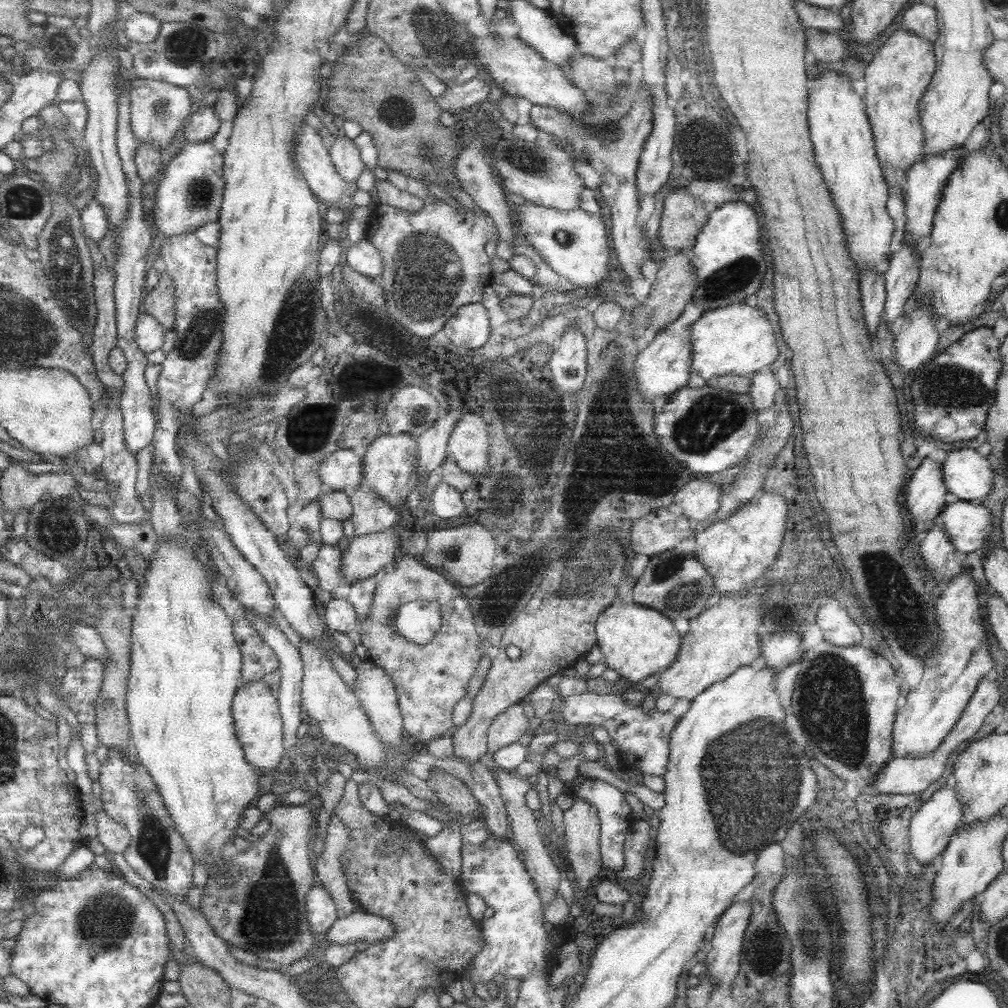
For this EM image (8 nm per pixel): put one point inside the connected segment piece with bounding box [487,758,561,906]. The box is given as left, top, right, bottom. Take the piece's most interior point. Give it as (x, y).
(525, 833)

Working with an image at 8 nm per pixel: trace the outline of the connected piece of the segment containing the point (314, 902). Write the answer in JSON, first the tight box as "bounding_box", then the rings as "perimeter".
{"bounding_box":[307,887,340,934],"perimeter":[[[316,887],[308,896],[307,902],[312,930],[316,934],[329,934],[331,928],[340,920],[338,906],[330,891],[325,887]]]}

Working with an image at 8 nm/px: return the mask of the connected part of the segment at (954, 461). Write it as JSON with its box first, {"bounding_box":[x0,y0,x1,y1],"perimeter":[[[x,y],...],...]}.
{"bounding_box":[941,449,993,504],"perimeter":[[[974,449],[950,450],[941,465],[947,492],[959,500],[979,504],[993,489],[993,464]]]}

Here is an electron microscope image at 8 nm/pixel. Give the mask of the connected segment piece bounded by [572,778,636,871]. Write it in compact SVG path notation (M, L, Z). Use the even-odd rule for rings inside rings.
M588 778L588 780L576 785L576 790L572 801L584 800L596 808L601 832L599 837L599 851L601 862L604 866L617 871L624 864L624 843L628 830L636 820L632 815L631 806L626 802L624 792L622 793L616 786L612 786L610 781L598 778Z

